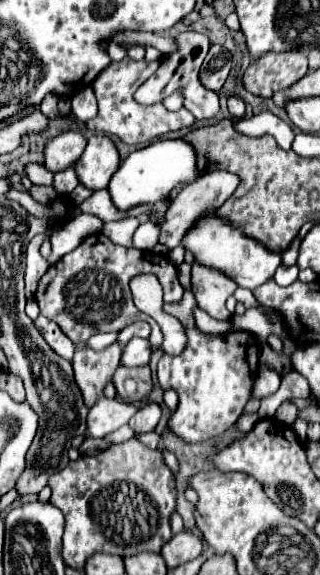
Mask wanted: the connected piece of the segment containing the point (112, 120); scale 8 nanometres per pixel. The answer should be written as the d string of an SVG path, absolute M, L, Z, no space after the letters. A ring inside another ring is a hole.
M125 57L123 61L111 61L109 67L105 71L101 71L101 75L97 75L97 79L91 83L97 103L99 103L99 113L97 113L97 117L85 121L85 127L93 133L117 135L127 145L145 145L145 143L153 141L155 137L161 137L169 131L191 127L195 123L195 117L187 109L171 113L161 103L151 105L151 107L135 103L133 93L157 67L159 67L157 61L147 65L145 61L133 61L129 57Z

